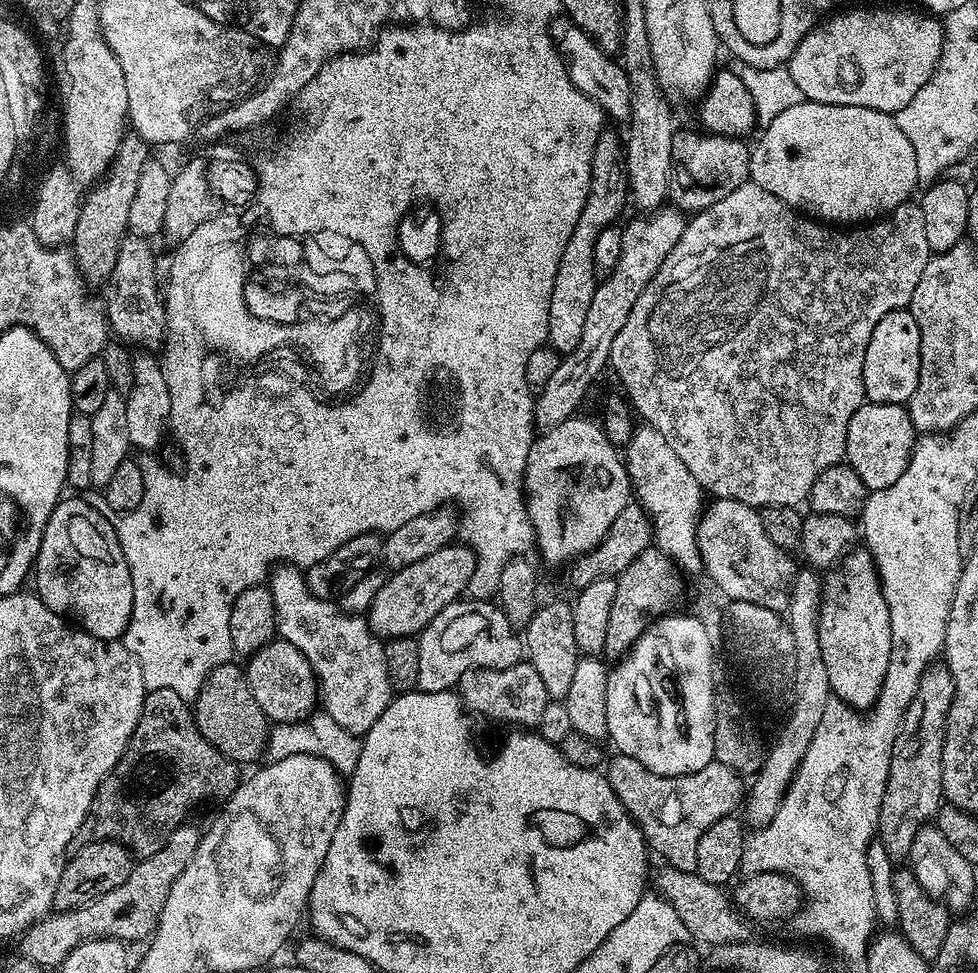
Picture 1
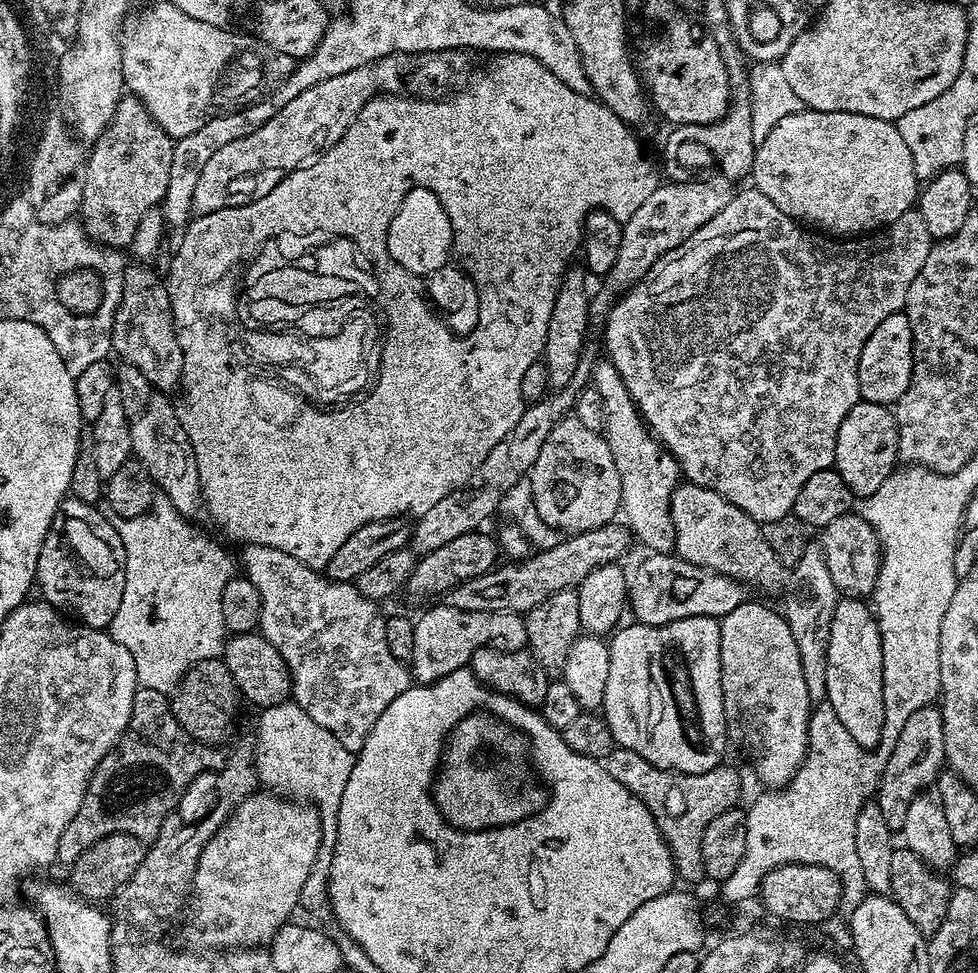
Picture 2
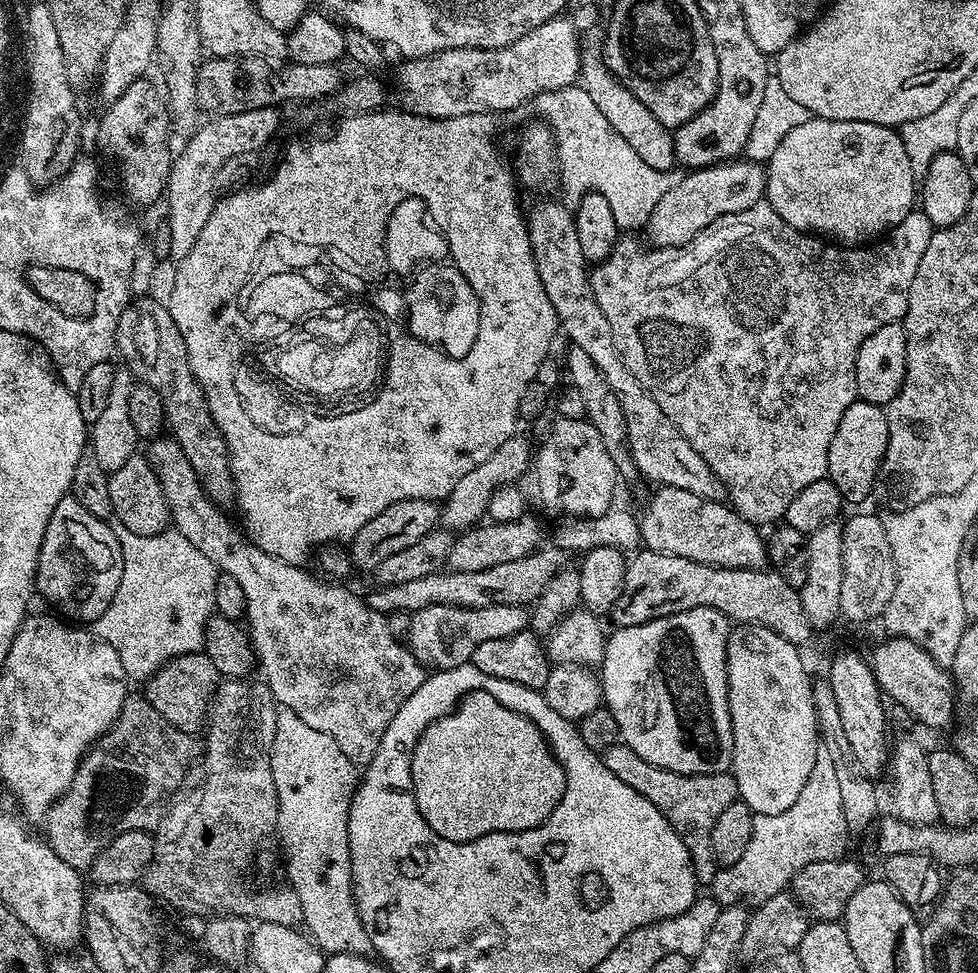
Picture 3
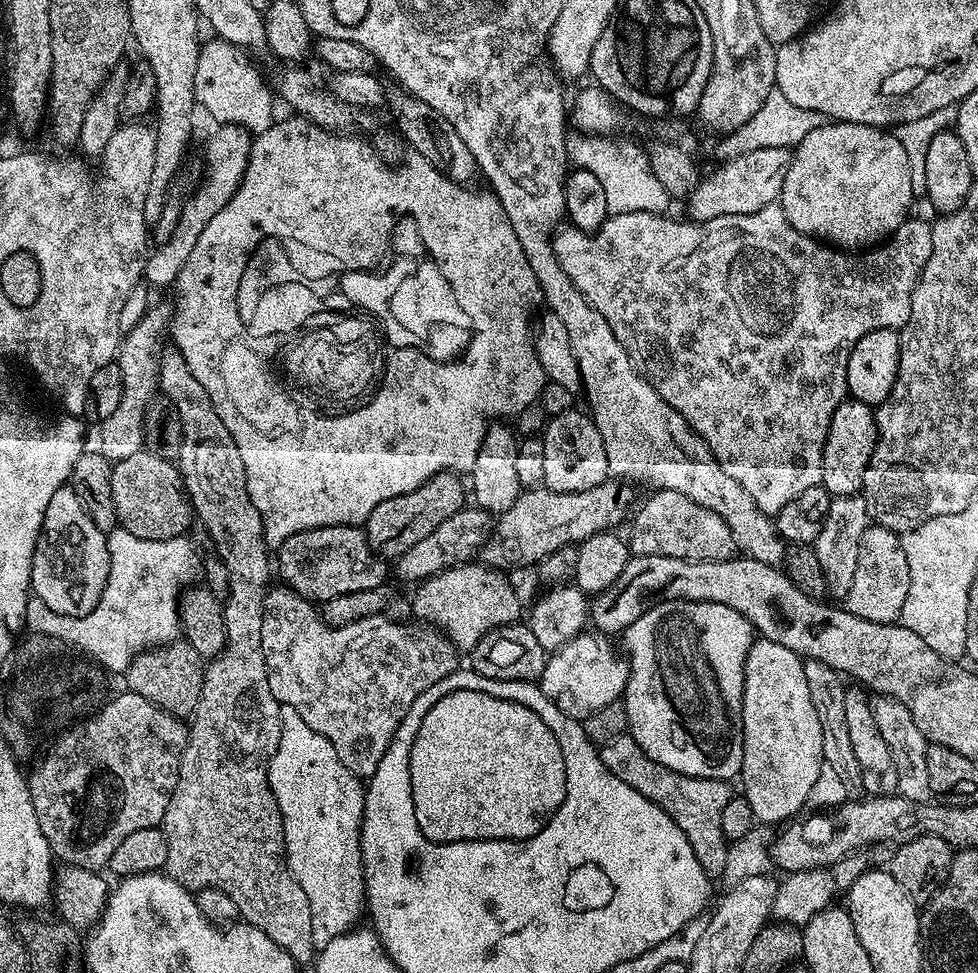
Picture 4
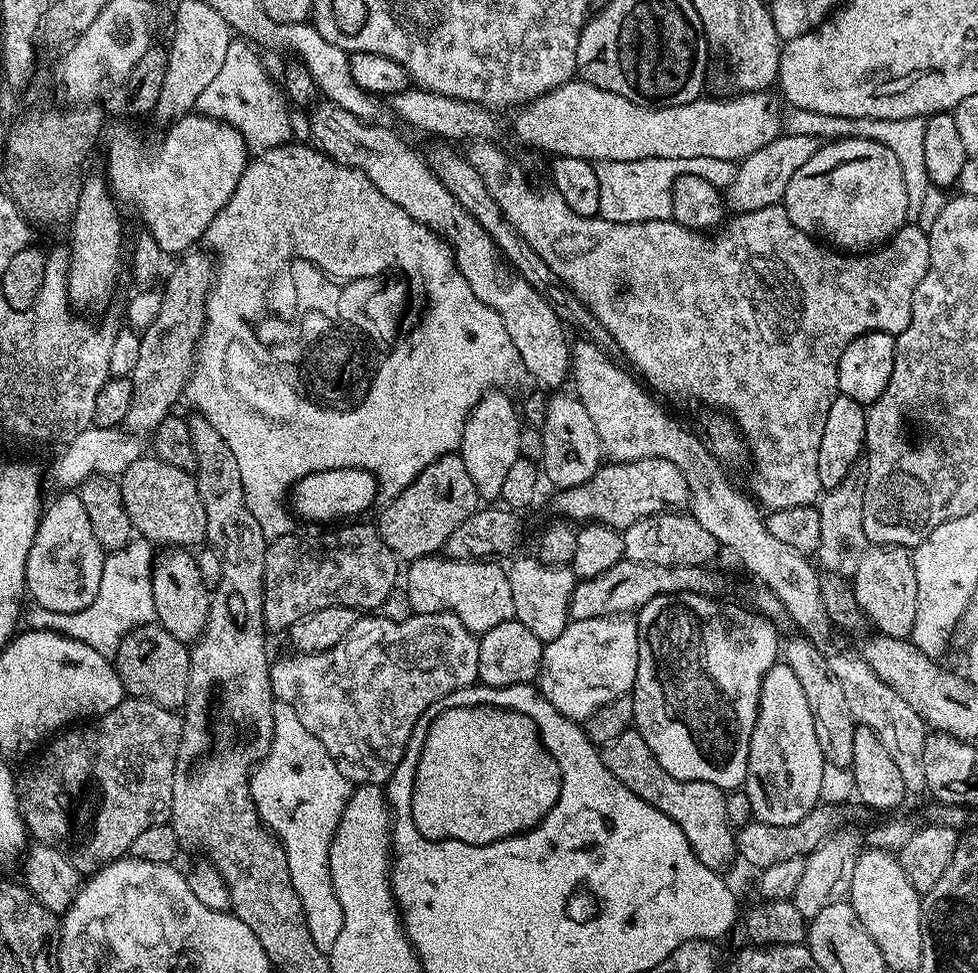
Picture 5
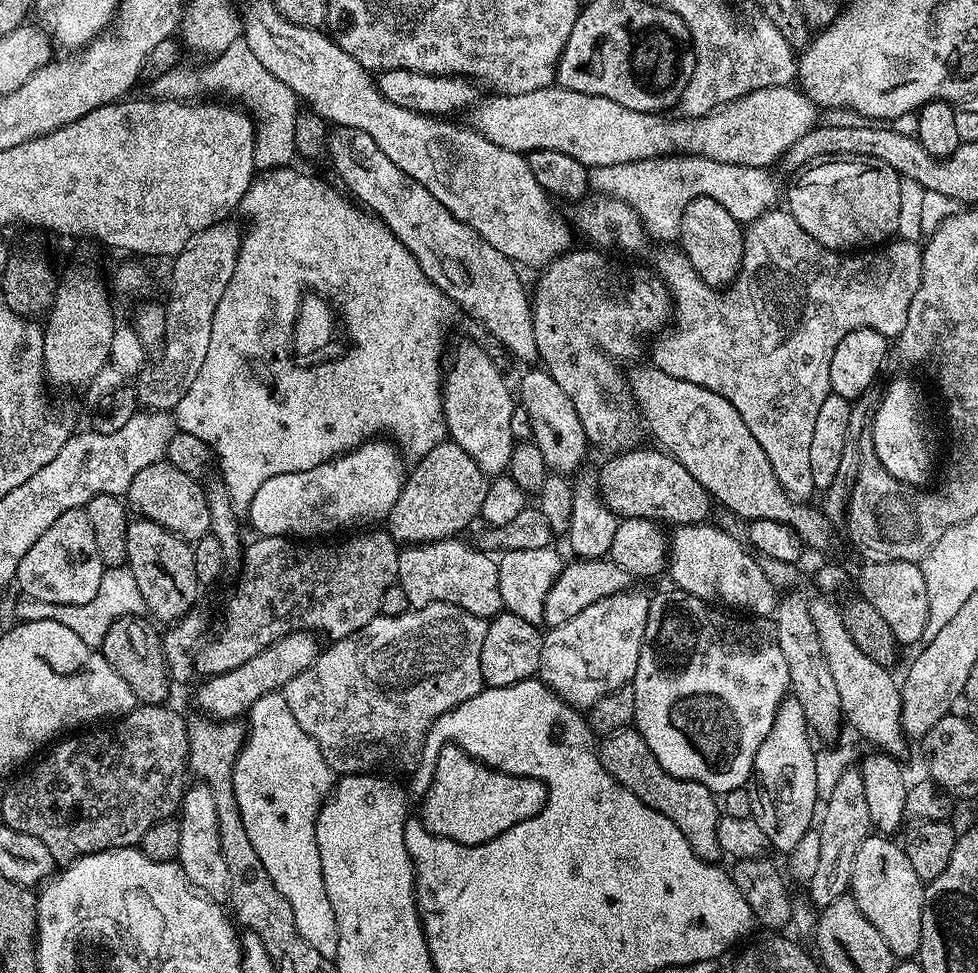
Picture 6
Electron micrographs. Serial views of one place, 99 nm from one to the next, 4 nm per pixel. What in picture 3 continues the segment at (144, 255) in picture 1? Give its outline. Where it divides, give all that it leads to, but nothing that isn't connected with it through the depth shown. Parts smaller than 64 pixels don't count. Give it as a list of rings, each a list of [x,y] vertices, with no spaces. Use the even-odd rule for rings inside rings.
[[[143,295],[133,299],[124,307],[118,318],[115,351],[118,356],[124,359],[123,367],[131,372],[139,383],[150,386],[161,398],[167,427],[172,427],[170,434],[173,439],[180,443],[186,458],[190,458],[190,466],[194,466],[194,474],[198,474],[208,499],[219,506],[231,505],[236,498],[236,483],[232,477],[232,462],[228,459],[226,438],[220,432],[220,427],[214,422],[202,386],[190,370],[190,358],[186,354],[186,342],[182,338],[182,334],[178,334],[178,326],[174,326],[174,318],[170,314],[167,303],[160,301],[159,304],[158,301],[151,300],[151,298],[151,295]]]

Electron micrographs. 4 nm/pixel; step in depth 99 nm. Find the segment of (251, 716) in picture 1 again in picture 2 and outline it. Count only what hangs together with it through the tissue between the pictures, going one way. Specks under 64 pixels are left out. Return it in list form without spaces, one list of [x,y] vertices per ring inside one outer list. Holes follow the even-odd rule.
[[[220,658],[198,662],[198,666],[191,668],[177,686],[171,701],[172,713],[176,715],[186,734],[190,734],[198,742],[213,746],[223,745],[223,740],[231,738],[232,731],[236,728],[236,711],[240,704],[242,705],[242,697],[236,691],[234,678]]]

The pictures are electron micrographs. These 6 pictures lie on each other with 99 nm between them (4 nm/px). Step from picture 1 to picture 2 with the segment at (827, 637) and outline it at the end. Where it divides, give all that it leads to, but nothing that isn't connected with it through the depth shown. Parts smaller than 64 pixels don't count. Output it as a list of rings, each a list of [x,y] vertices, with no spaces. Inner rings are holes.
[[[841,599],[834,610],[830,650],[826,654],[826,702],[858,746],[869,750],[879,746],[884,725],[882,638],[877,617],[863,599]]]

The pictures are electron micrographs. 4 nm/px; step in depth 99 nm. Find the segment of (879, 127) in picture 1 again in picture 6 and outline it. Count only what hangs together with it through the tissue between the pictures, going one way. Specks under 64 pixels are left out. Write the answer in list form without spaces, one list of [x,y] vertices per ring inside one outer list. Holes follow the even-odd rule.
[[[829,156],[799,169],[793,176],[796,177],[788,188],[786,211],[796,219],[798,226],[802,226],[802,230],[806,230],[806,234],[810,234],[810,238],[817,240],[822,247],[833,250],[860,250],[865,246],[883,245],[895,233],[898,226],[898,206],[902,202],[902,177],[893,166],[887,165],[883,160],[868,156]]]

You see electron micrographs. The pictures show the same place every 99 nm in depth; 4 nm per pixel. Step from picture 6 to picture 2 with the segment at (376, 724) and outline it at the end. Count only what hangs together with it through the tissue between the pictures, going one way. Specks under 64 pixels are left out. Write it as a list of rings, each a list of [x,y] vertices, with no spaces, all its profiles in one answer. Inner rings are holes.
[[[153,394],[140,416],[131,421],[130,442],[132,456],[148,471],[153,485],[170,501],[181,516],[192,518],[202,508],[200,475],[194,446],[180,420],[180,412],[164,394]],[[250,544],[243,550],[243,575],[258,588],[261,598],[258,631],[286,662],[292,675],[291,699],[302,706],[318,726],[330,730],[346,750],[353,754],[360,752],[382,710],[386,710],[398,694],[414,684],[409,665],[390,652],[388,625],[385,613],[380,613],[381,605],[367,600],[355,583],[329,580],[317,569],[298,562],[298,558],[290,558],[290,554],[274,550],[274,546]]]

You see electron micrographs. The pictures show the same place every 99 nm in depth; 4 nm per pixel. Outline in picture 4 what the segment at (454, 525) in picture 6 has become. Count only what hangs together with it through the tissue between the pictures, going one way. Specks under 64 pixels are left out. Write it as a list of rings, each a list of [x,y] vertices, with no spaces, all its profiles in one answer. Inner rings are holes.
[[[439,472],[410,494],[402,494],[398,498],[378,502],[378,506],[370,510],[367,520],[362,525],[368,545],[376,551],[377,556],[385,558],[406,554],[410,546],[422,542],[422,538],[427,538],[432,531],[438,530],[438,526],[442,526],[446,518],[450,518],[465,507],[466,484],[465,481],[463,484],[460,480],[463,479],[455,472]]]

